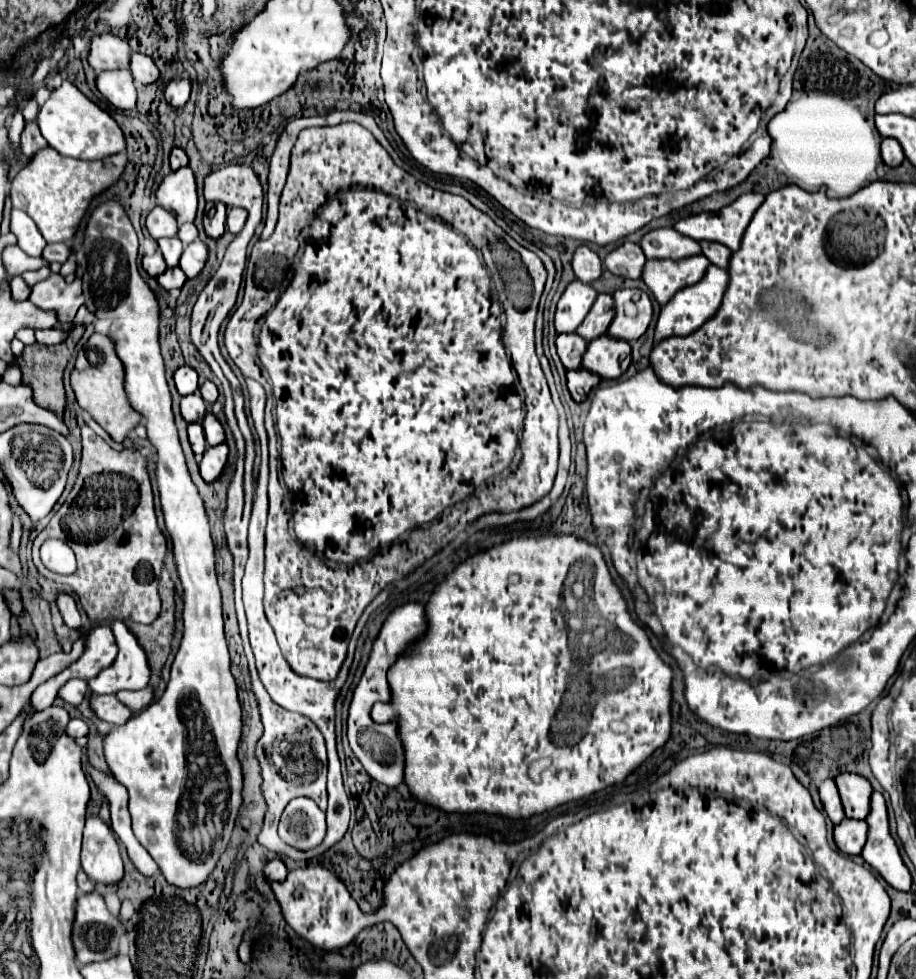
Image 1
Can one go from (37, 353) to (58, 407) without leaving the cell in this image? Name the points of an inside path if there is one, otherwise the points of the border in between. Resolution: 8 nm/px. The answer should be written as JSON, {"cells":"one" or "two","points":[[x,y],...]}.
{"cells":"one","points":[[49,380]]}

